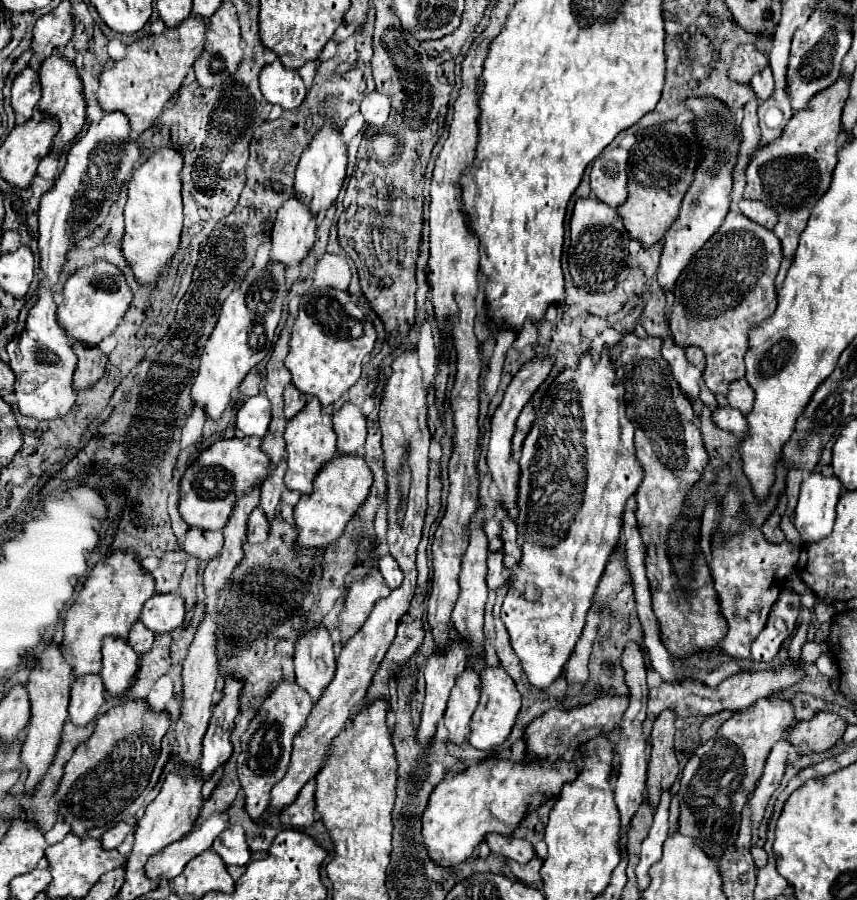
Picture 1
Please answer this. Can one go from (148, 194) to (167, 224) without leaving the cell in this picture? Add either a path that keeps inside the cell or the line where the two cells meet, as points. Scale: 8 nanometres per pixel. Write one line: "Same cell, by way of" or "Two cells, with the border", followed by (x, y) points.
Same cell, by way of (155, 211)

